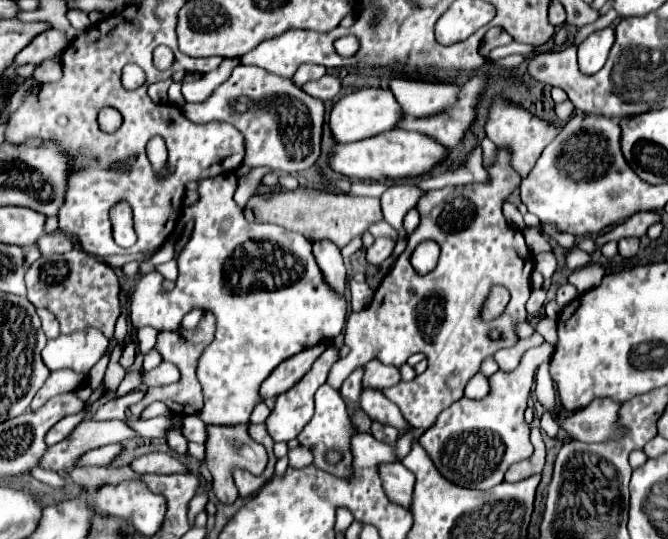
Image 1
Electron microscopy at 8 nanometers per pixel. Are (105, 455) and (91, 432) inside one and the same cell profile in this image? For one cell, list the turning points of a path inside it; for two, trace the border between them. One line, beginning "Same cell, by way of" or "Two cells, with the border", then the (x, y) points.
Two cells, with the border (75, 466), (80, 457), (83, 457), (88, 451), (103, 447), (104, 445), (122, 442)

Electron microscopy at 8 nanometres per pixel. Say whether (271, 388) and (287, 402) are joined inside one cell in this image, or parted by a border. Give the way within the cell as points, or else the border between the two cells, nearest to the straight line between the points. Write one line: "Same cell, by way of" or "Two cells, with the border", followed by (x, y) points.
Two cells, with the border (277, 398), (278, 395), (285, 393), (288, 389), (294, 387), (296, 383), (299, 383), (302, 377), (305, 377), (310, 370)

